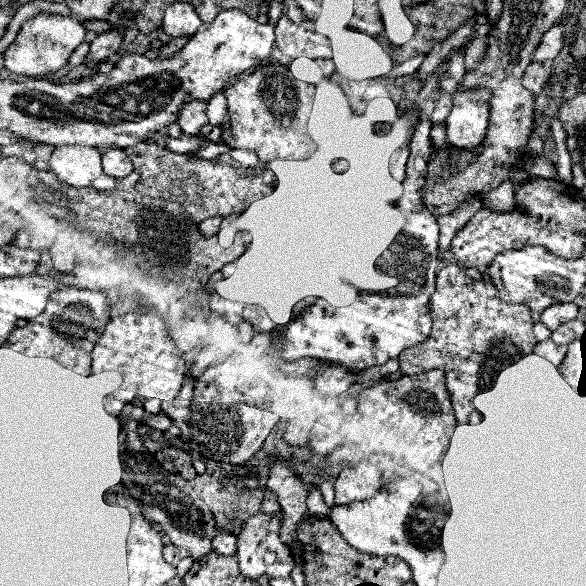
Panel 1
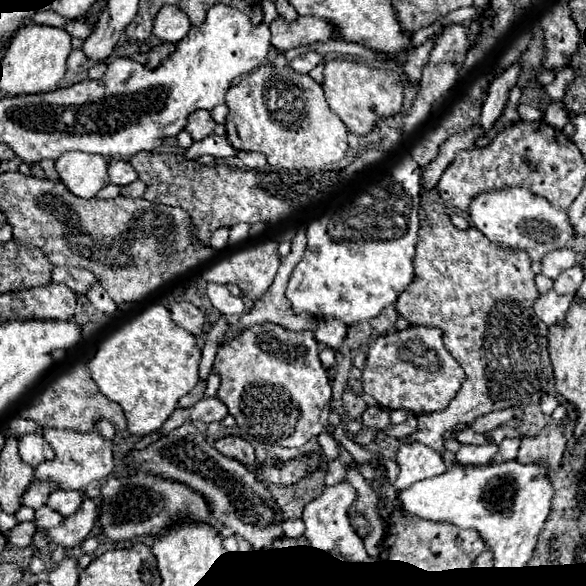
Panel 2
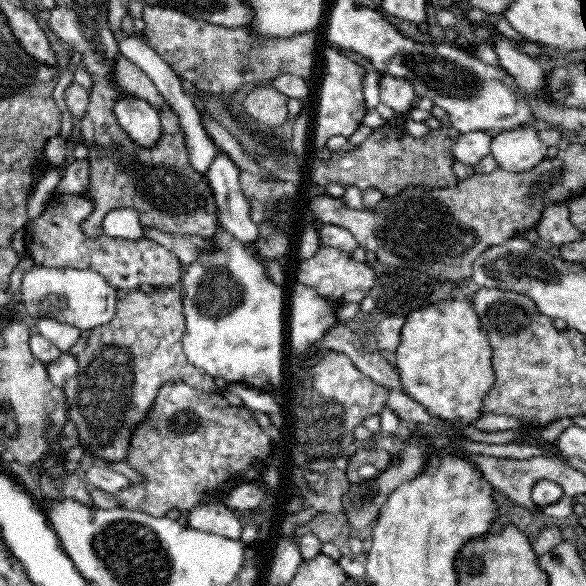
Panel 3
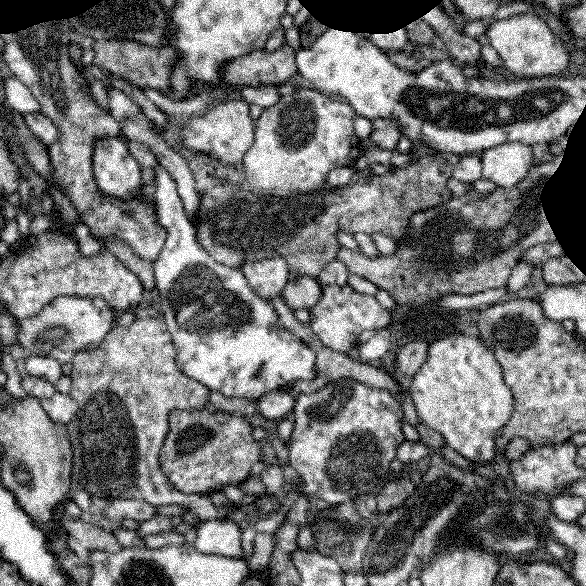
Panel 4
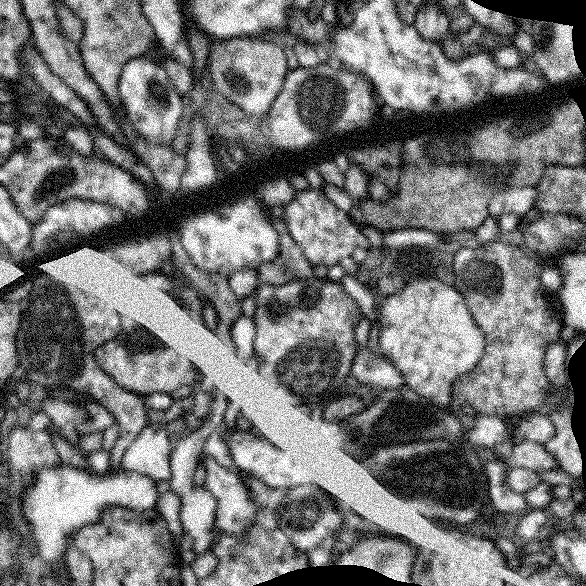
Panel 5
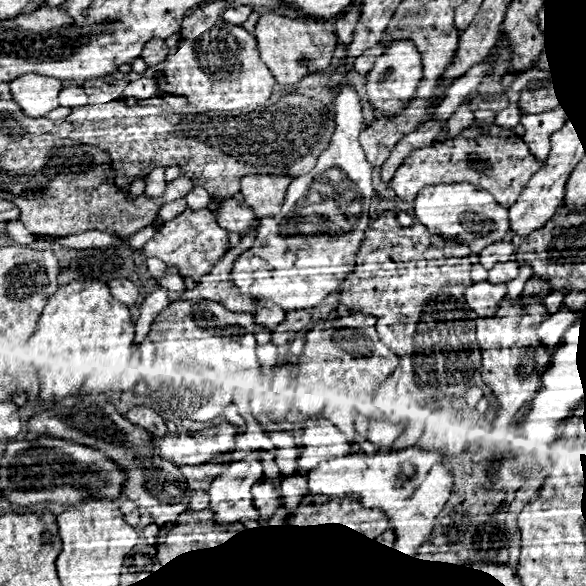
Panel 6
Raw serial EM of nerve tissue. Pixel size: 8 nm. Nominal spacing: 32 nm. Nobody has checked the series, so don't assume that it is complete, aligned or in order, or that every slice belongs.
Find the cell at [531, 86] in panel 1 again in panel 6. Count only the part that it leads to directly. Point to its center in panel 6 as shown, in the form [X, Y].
[464, 14]

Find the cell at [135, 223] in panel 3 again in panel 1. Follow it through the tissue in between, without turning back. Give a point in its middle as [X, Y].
[500, 199]

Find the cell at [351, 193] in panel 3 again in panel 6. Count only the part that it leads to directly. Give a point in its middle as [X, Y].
[155, 181]

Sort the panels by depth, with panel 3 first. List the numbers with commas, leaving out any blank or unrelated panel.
3, 1, 4, 2, 6, 5

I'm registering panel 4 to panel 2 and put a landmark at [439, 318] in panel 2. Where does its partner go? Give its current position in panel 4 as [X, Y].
[169, 403]

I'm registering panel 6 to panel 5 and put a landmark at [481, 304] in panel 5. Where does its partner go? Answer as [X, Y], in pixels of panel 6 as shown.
[28, 305]

